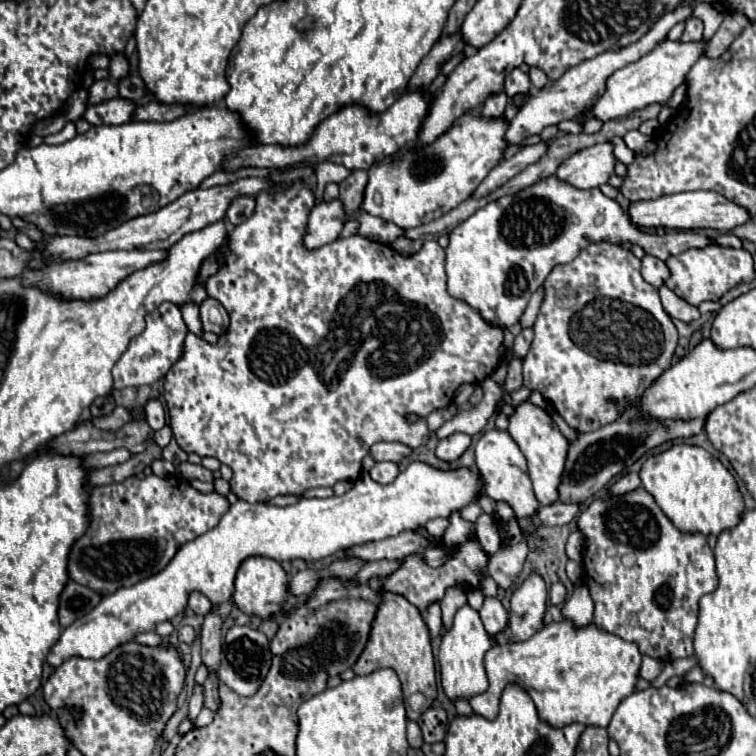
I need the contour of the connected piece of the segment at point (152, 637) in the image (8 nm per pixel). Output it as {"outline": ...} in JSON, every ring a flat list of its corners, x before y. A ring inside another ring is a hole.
{"outline":[[145,631,145,633,137,633,135,641,141,645,149,645,149,647,157,647,163,643,163,639,155,633,155,631]]}

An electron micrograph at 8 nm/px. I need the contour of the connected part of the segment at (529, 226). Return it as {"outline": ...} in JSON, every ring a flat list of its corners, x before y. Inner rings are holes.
{"outline":[[551,175,547,179,541,179,533,183,527,189,521,189,511,195,503,195,495,201,489,201,485,207,477,209,471,217,467,217,463,223,459,223,449,233,449,247,447,247,447,291,467,301,471,307,479,309,483,319,491,325,499,325,503,329,515,325,519,317,523,315,529,297,543,285,545,277,551,273,553,267,565,265,573,261,581,249,585,249,589,243,597,241,609,241,615,245,627,245,635,243,643,247,647,255,653,255,657,259,667,259,671,255,679,255,691,247,705,247,711,245,709,237,695,235,689,231,677,231,677,233,647,233,633,225,621,205,615,199,609,199,601,193,601,189,577,189,569,185,567,181,561,181,557,175]]}

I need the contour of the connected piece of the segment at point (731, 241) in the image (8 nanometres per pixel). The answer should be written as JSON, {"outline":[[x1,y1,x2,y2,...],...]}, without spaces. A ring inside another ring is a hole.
{"outline":[[721,233,721,235,713,237,713,241,717,241,717,243,719,243,719,245,723,245,723,247,735,247,735,249,743,247,741,239,737,239,737,237,735,237,735,235,731,235,731,233]]}

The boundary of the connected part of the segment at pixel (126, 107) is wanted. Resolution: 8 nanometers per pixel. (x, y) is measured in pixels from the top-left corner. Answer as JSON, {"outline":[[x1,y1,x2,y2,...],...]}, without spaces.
{"outline":[[113,97,97,105,89,105,85,111,85,119,91,125,121,125,131,121,135,111,135,103,131,99]]}

